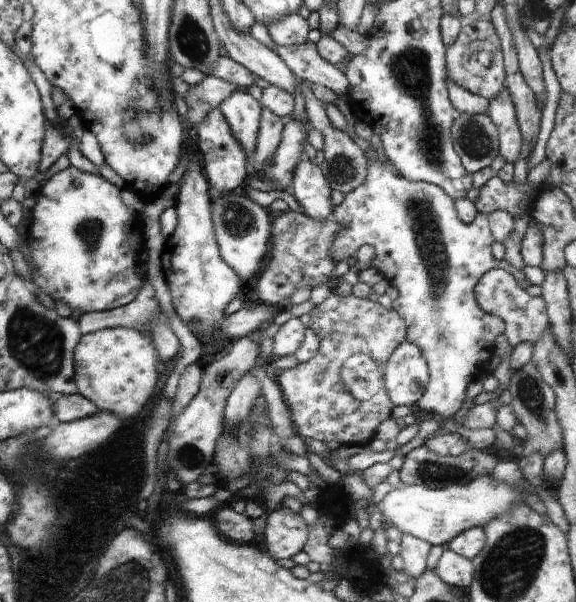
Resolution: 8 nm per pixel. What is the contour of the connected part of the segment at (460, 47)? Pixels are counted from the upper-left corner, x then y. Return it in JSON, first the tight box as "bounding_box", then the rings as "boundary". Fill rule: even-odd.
{"bounding_box":[445,18,506,101],"boundary":[[[491,18],[475,20],[470,25],[462,27],[453,45],[447,48],[445,57],[446,79],[471,93],[491,101],[506,87],[502,41],[497,30],[493,27],[493,23],[491,23]],[[481,51],[491,53],[491,65],[481,65],[477,62],[477,55]]]}

